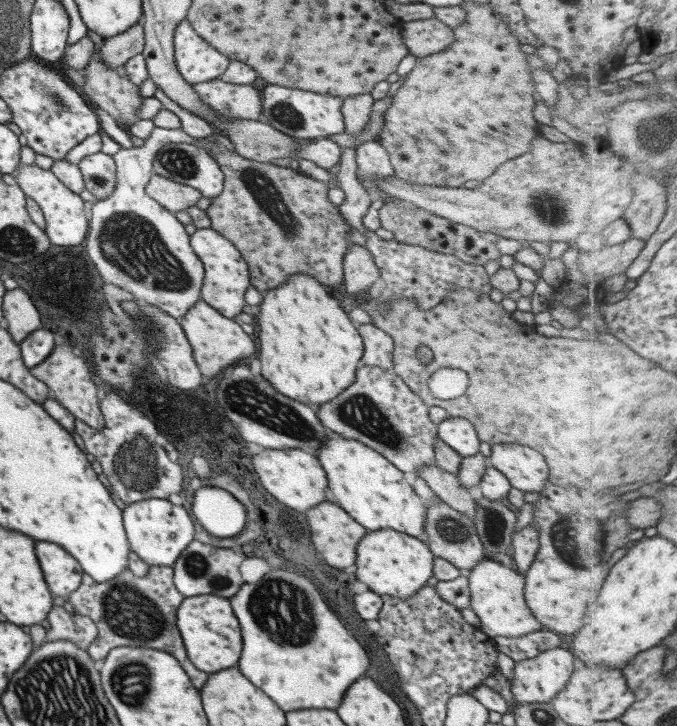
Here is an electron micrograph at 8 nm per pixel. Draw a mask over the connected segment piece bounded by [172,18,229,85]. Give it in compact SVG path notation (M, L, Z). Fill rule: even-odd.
M186 18L175 27L172 41L175 66L190 85L219 78L229 63L191 28Z

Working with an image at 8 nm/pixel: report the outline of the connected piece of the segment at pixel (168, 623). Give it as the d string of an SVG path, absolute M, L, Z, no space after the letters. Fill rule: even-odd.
M148 566L143 576L135 576L128 568L105 582L95 582L88 574L82 573L79 586L65 599L71 603L74 612L89 617L96 626L96 637L89 644L87 652L93 660L105 658L111 648L143 647L169 652L175 656L179 666L187 672L191 684L201 688L207 674L191 666L185 656L179 632L175 628L175 610L184 599L172 581L172 567Z

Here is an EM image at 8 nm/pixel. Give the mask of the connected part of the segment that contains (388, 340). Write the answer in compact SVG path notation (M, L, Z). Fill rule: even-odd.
M371 324L355 325L362 338L363 352L360 358L364 366L392 368L392 338Z

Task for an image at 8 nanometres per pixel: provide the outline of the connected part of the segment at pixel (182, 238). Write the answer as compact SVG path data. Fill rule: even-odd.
M154 127L143 142L138 147L120 148L112 155L116 166L116 185L113 192L103 201L95 200L91 205L88 231L84 240L85 254L95 265L103 282L109 282L113 288L121 288L131 294L135 300L152 304L177 319L181 318L193 303L201 301L203 265L191 250L190 240L183 225L175 218L174 213L163 208L146 193L146 184L153 174L153 157L159 148L169 143L189 143L196 146L196 142L180 128L169 130L159 127Z

